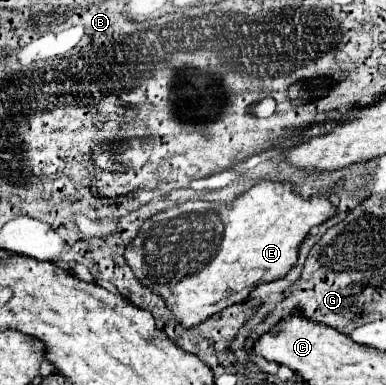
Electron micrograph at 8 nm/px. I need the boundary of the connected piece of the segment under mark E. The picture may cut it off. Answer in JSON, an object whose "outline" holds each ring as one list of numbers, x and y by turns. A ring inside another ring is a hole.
{"outline":[[258,182,228,204,196,200,148,218,138,230,138,236,126,246,124,258,140,284,164,298,176,322,182,328,192,328,226,306,246,300,254,286,286,276,298,260,298,246,304,236,334,214,336,206,324,196,304,200,292,192,290,184]]}

